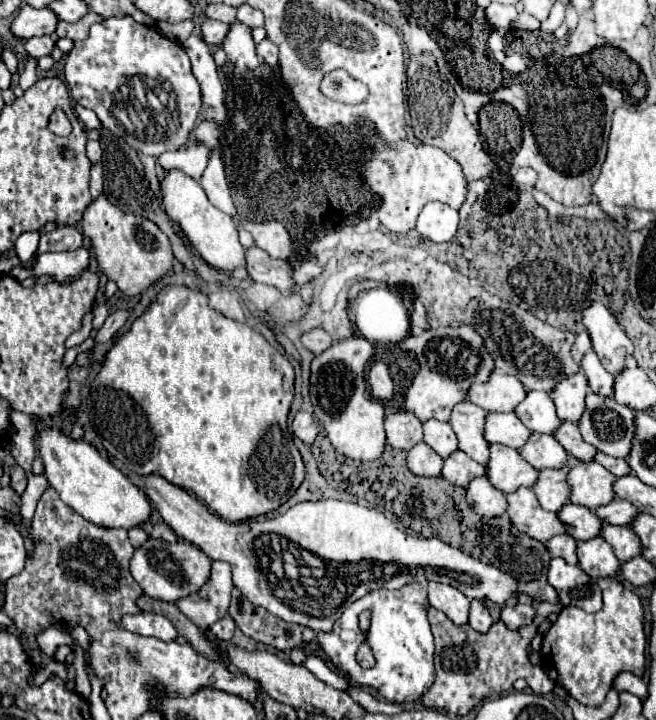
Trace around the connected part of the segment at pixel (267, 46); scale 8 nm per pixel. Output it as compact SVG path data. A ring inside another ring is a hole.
M264 38L260 44L256 44L256 52L262 58L262 62L266 62L268 66L276 66L278 64L278 48L274 42L270 42L268 38Z

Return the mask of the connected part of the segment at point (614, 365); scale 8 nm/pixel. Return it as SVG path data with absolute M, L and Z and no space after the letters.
M592 302L582 310L582 322L590 334L592 348L602 366L610 374L618 374L624 368L624 360L632 354L634 348L622 326L600 302Z

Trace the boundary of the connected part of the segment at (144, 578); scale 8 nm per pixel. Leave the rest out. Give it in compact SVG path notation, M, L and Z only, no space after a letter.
M148 538L140 548L134 550L134 556L130 560L130 572L134 580L140 584L144 594L158 600L176 602L180 600L180 596L188 596L188 592L196 592L196 588L200 588L200 584L208 580L210 564L212 560L208 560L208 556L200 552L200 548L196 548L186 540L178 540L170 544L170 542Z

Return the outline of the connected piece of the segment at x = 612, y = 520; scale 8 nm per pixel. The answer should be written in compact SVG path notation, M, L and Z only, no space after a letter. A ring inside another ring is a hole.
M612 500L606 506L600 506L594 510L594 514L604 522L604 524L616 524L616 526L628 526L632 522L632 516L636 516L636 506L630 504L628 500Z

